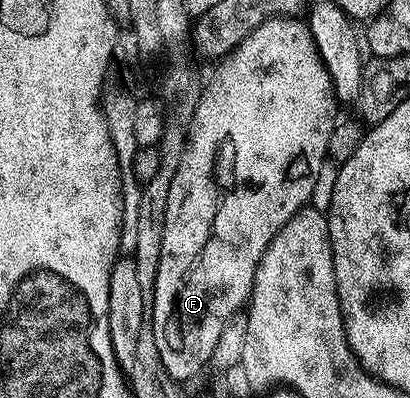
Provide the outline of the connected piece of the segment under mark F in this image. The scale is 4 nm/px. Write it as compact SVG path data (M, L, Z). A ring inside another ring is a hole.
M286 16L268 18L261 26L257 26L257 30L253 30L253 34L244 38L229 55L222 57L214 68L215 73L212 74L211 81L204 86L199 101L193 104L191 122L186 131L187 144L183 147L183 157L177 166L177 174L169 186L161 258L157 262L153 298L149 301L149 331L157 344L161 366L175 382L191 380L203 367L206 369L210 365L213 346L217 344L217 338L221 338L221 330L225 330L231 319L240 315L241 309L250 301L257 266L269 242L273 242L273 238L281 230L281 226L289 222L289 218L293 218L303 208L308 207L313 194L313 182L317 182L317 174L328 159L326 147L329 143L329 134L337 123L337 116L335 116L337 101L331 90L332 73L328 65L321 62L311 31L302 19Z

